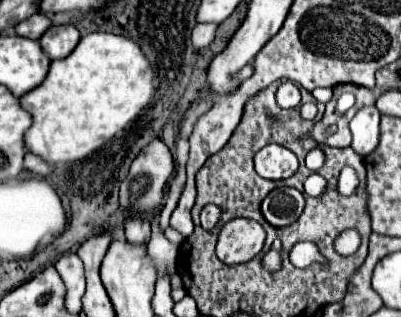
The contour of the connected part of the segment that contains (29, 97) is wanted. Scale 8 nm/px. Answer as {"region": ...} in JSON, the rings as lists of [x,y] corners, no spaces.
{"region":[[[107,32],[83,36],[73,54],[63,60],[51,62],[49,74],[45,76],[45,82],[37,86],[37,90],[29,90],[29,94],[23,94],[19,98],[21,108],[27,110],[33,118],[33,126],[25,132],[27,152],[43,158],[47,164],[75,162],[87,158],[91,152],[111,140],[119,130],[123,130],[129,122],[133,122],[145,106],[149,106],[155,92],[153,78],[153,68],[149,66],[141,48],[131,38]]]}

